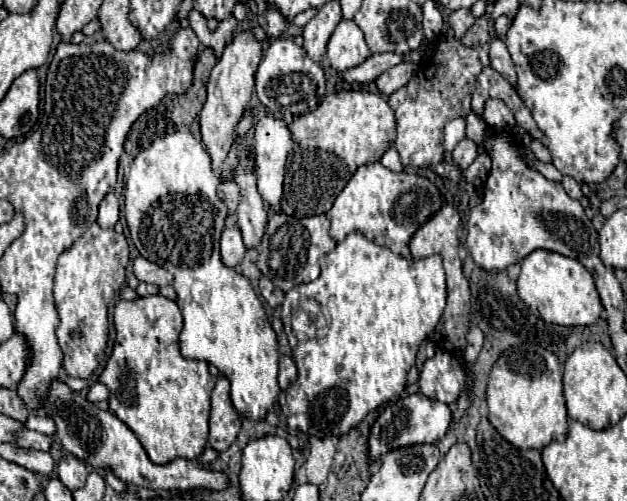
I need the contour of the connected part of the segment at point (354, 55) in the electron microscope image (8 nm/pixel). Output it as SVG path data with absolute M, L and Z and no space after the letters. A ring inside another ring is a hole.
M341 19L335 27L329 45L327 45L327 59L335 71L351 69L363 63L371 55L363 31L349 19Z

